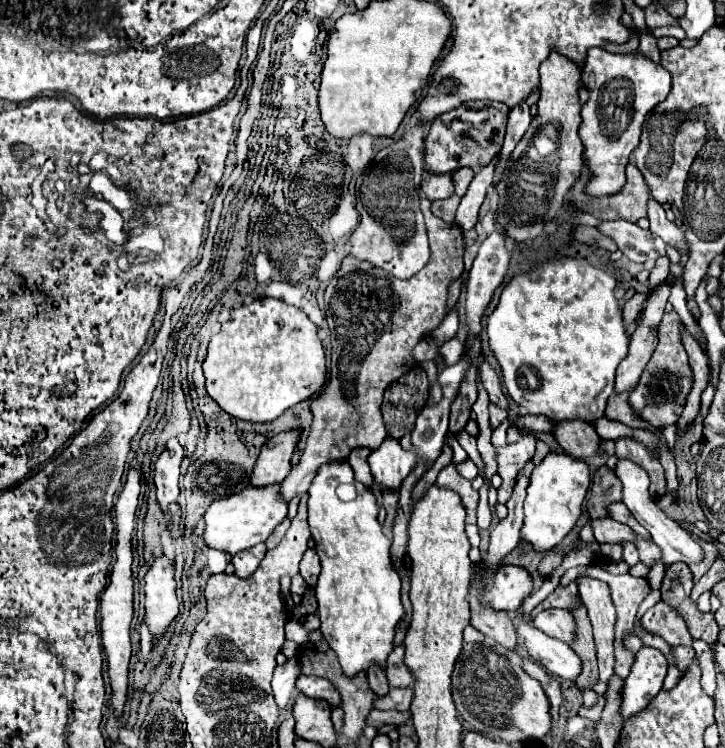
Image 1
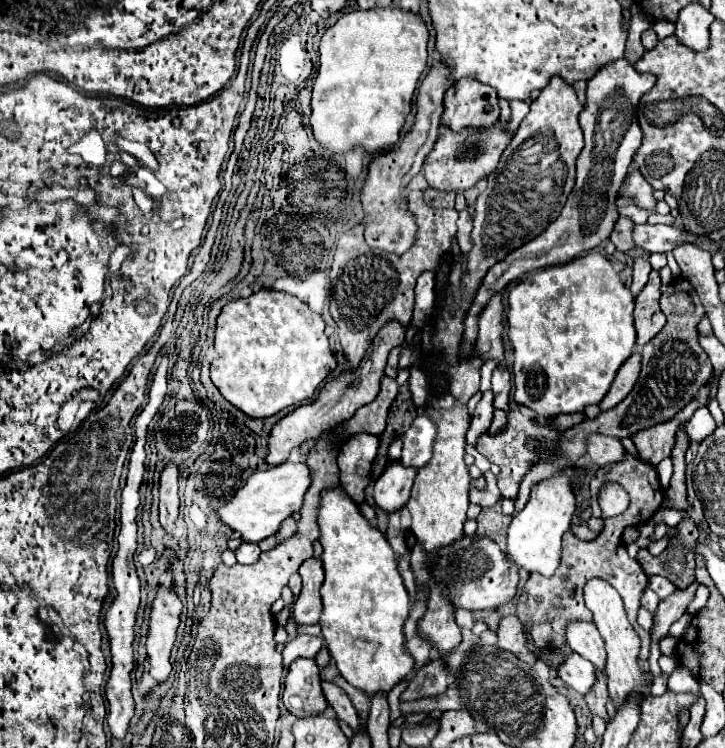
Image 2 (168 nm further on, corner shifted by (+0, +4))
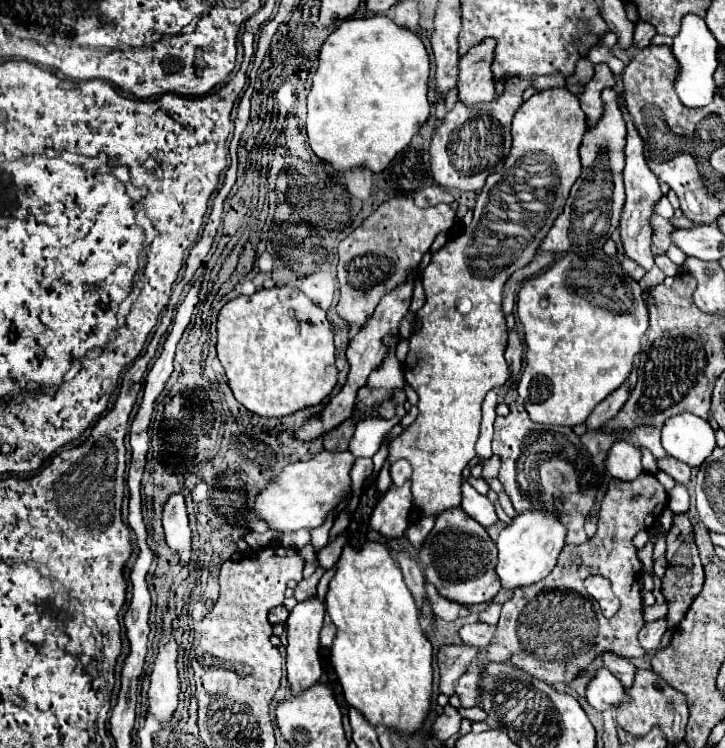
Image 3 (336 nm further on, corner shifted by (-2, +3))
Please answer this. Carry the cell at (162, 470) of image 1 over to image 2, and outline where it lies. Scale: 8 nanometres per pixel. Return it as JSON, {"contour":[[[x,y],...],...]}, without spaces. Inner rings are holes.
{"contour":[[[170,461],[160,475],[160,523],[172,533],[178,517],[178,467]]]}

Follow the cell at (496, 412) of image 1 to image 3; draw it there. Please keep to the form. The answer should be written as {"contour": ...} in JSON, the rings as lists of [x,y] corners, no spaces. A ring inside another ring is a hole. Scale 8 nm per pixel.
{"contour":[[[516,328],[510,330],[510,338],[508,338],[508,348],[506,348],[506,362],[512,368],[512,378],[518,376],[520,366],[522,366],[522,352],[524,352],[524,344],[520,340],[520,334]]]}

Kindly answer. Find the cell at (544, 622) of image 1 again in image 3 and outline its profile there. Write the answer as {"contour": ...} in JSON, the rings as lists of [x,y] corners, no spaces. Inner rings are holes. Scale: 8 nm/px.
{"contour":[[[604,652],[600,658],[602,658],[604,666],[606,666],[624,686],[630,686],[630,684],[634,682],[634,674],[636,674],[638,668],[632,664],[632,660],[620,658],[620,656],[608,654],[608,652]]]}

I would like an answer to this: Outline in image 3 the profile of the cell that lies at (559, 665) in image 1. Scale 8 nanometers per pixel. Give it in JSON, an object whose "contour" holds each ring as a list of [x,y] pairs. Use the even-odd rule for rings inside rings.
{"contour":[[[606,668],[598,670],[594,680],[588,684],[586,698],[588,698],[590,706],[594,706],[598,712],[618,708],[620,704],[626,704],[630,700],[622,682]]]}

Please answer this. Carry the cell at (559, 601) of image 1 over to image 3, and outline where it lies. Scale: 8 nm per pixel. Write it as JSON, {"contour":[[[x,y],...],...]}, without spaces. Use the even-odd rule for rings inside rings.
{"contour":[[[648,472],[640,474],[632,482],[622,482],[616,478],[610,480],[599,510],[598,530],[594,538],[580,546],[564,546],[550,576],[538,584],[518,588],[514,596],[502,606],[496,634],[486,648],[486,656],[458,680],[456,694],[460,694],[462,708],[476,706],[480,680],[488,662],[512,664],[526,674],[554,686],[558,682],[570,684],[602,652],[634,658],[646,654],[636,638],[644,626],[640,586],[642,564],[632,538],[638,530],[648,530],[656,524],[662,510],[666,508],[666,500],[666,490]],[[592,574],[608,576],[608,580],[614,584],[614,596],[620,600],[620,610],[612,618],[604,618],[598,602],[586,594],[582,582]]]}

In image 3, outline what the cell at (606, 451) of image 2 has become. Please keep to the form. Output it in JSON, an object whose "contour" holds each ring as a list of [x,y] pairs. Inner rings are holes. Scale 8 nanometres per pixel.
{"contour":[[[620,442],[620,444],[614,444],[608,458],[606,458],[606,466],[608,466],[608,472],[618,478],[618,480],[634,480],[638,478],[644,468],[640,464],[642,460],[642,454],[638,448],[626,444],[626,442]]]}

